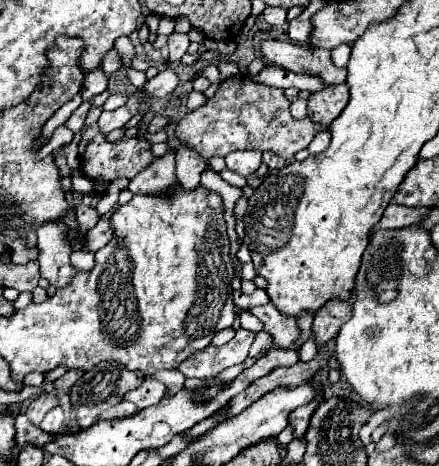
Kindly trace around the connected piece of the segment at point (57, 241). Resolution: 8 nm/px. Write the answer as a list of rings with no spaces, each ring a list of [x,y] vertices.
[[[40,227],[38,231],[38,249],[40,249],[40,275],[50,281],[54,287],[68,287],[78,273],[70,263],[68,243],[60,237],[60,227]]]

